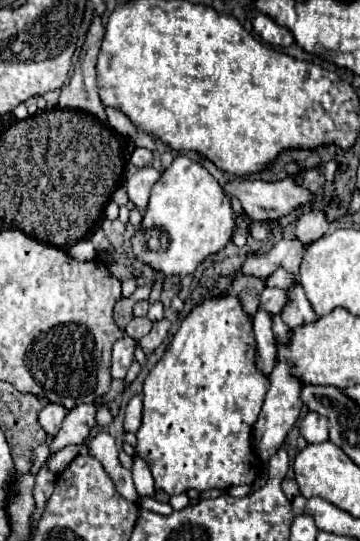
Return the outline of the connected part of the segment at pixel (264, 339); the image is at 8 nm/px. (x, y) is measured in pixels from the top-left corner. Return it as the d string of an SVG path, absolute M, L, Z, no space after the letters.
M258 310L254 316L254 334L256 334L256 368L270 376L276 362L276 338L272 334L270 314Z

